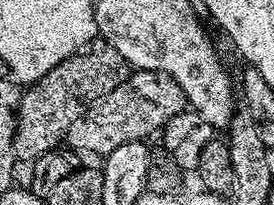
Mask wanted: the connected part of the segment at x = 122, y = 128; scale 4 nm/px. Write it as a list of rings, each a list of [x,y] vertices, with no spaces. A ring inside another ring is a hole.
[[[138,69],[129,72],[114,91],[100,98],[70,127],[66,138],[69,149],[81,154],[100,153],[107,155],[114,147],[122,147],[122,143],[144,141],[152,132],[163,130],[165,123],[178,113],[185,112],[186,102],[182,87],[172,77],[164,73],[155,73]]]

